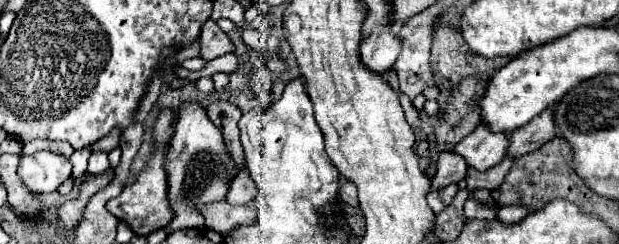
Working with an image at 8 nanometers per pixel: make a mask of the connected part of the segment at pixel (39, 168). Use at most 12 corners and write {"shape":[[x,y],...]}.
{"shape":[[51,152],[21,156],[17,176],[31,192],[53,192],[71,162]]}

